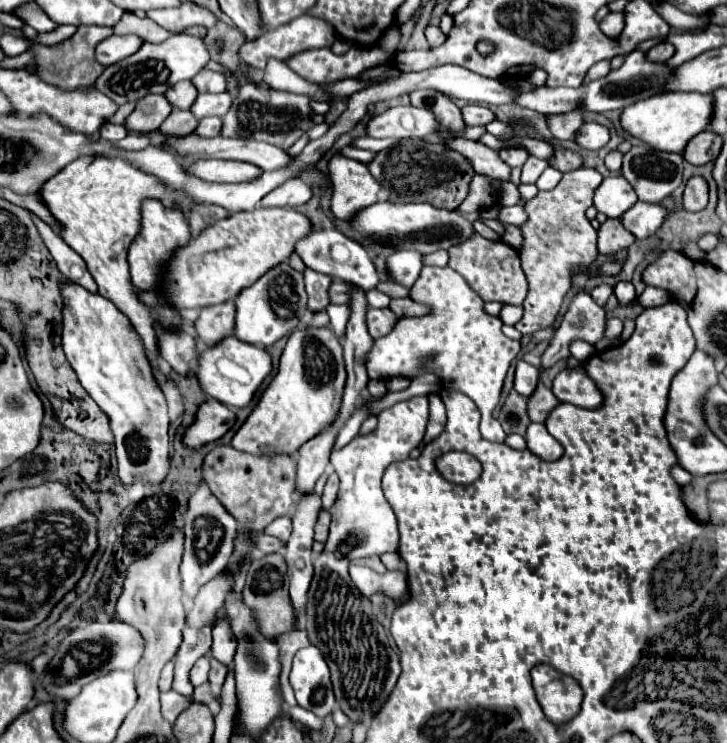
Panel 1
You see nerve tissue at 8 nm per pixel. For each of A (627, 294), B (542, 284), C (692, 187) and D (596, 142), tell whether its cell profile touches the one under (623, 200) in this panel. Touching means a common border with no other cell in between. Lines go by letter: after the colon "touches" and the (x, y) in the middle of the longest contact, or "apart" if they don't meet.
A: apart
B: touches (594, 191)
C: apart
D: apart

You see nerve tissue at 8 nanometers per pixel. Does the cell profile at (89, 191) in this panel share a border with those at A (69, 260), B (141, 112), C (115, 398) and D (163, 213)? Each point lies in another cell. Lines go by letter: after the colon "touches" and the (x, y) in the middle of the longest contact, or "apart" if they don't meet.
A: touches (81, 257)
B: apart
C: touches (136, 332)
D: touches (139, 230)

